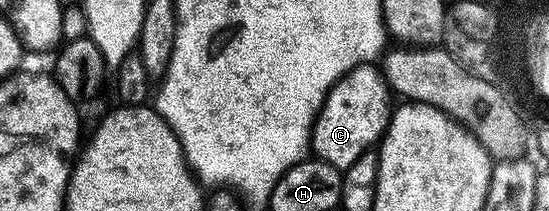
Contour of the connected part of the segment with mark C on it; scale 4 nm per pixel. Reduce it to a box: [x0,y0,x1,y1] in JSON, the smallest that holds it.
[311,62,391,169]

